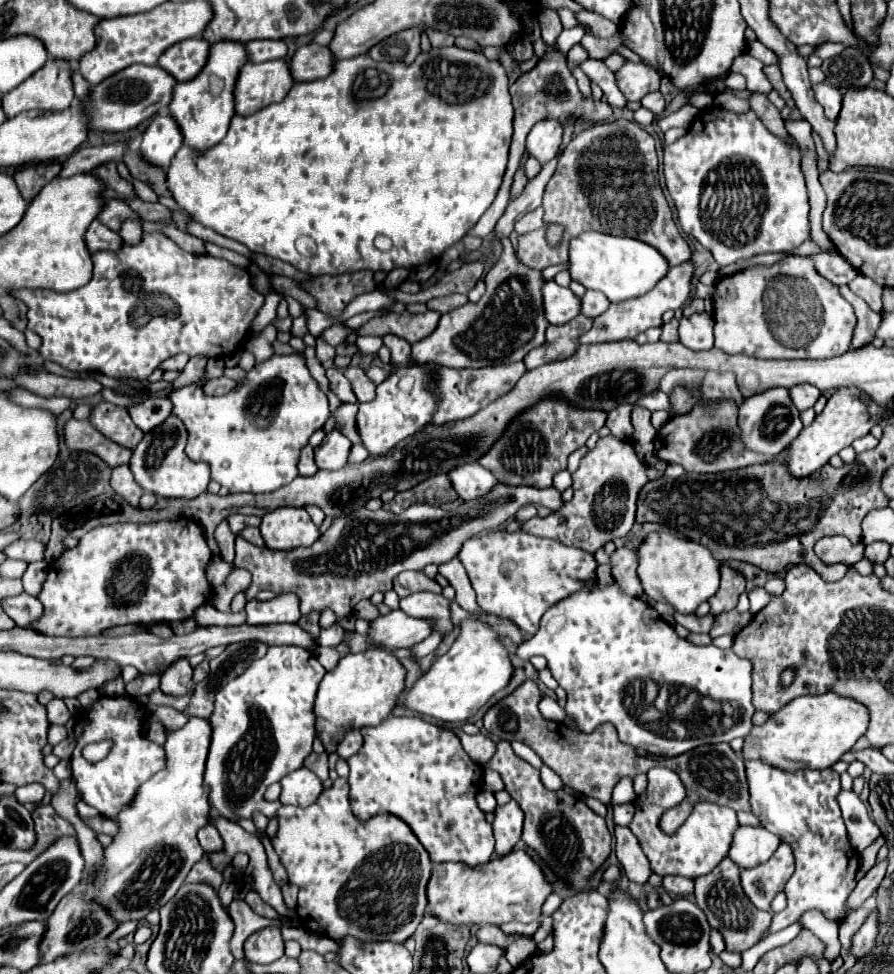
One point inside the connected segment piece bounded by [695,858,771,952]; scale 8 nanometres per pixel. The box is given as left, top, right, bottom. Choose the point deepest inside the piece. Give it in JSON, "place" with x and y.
{"place":[719,894]}

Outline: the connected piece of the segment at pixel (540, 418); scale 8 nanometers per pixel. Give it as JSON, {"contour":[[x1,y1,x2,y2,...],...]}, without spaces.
{"contour":[[547,398,533,406,529,412,517,416,507,432,493,444,493,448,479,458,479,464,493,472,501,484,527,484,547,488,553,484,553,476,567,468,567,458,577,448,585,446,593,432,599,432,607,414,595,410,577,410,563,400]]}

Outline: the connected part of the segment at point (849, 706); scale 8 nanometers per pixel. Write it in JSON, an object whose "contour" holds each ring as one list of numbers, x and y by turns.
{"contour":[[833,692,821,696,801,696,797,700,791,700,777,714,773,714,763,726,753,728,753,732,745,740,741,754,745,762,759,758,769,766,783,770,787,770,789,766,811,766,813,770,825,770,831,768,837,760,841,760,845,752,853,748,853,744,865,734,867,722,869,714,865,706,837,696]]}

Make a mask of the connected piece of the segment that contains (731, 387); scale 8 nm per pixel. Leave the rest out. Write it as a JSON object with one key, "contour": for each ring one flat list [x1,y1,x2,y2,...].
{"contour":[[707,372,701,386,701,398,707,398,707,400,733,398,737,404,743,402,743,396,737,390,737,384,731,372]]}

